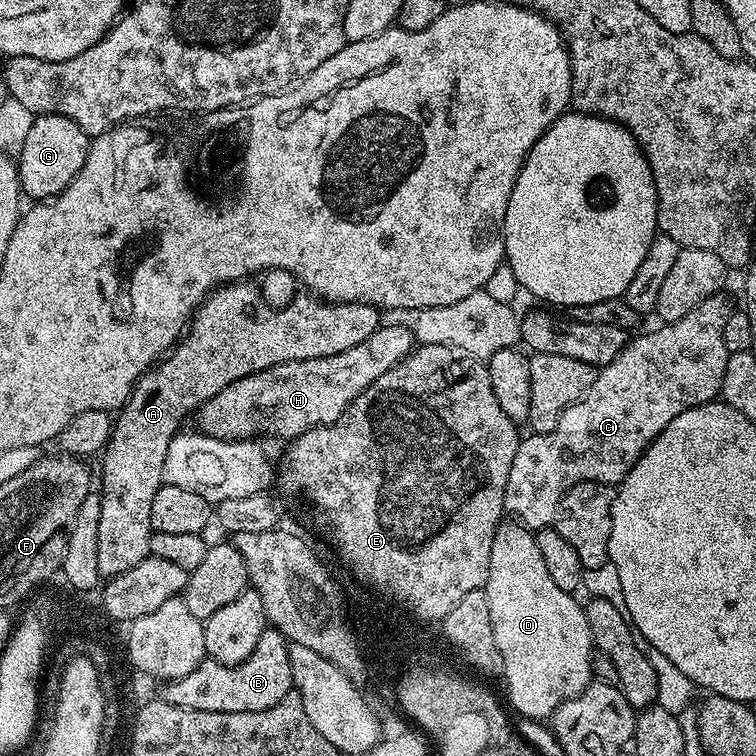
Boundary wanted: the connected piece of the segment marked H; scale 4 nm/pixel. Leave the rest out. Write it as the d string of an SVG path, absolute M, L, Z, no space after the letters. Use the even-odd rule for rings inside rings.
M385 323L377 332L370 334L366 342L358 342L358 346L352 347L351 350L342 350L342 354L330 354L330 358L286 362L230 382L226 390L218 390L214 398L210 398L200 407L194 420L200 423L197 424L199 431L219 440L279 438L281 441L291 442L301 436L307 428L316 428L319 424L333 424L375 380L382 378L386 370L402 362L412 351L413 329L408 326L403 328L400 324Z

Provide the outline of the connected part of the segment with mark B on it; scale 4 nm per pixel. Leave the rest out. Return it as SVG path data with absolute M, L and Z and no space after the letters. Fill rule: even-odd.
M265 627L254 654L246 662L226 666L217 660L205 659L190 674L163 685L162 698L167 704L182 706L190 710L214 710L215 712L253 712L270 710L274 702L282 702L286 694L293 691L292 667L288 653L289 641L278 629Z

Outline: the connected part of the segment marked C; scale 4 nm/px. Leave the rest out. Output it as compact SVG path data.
M717 294L698 302L690 314L678 318L678 322L661 323L653 332L633 335L609 364L597 371L594 386L578 402L574 402L558 418L558 426L549 432L532 432L521 439L518 454L510 465L510 478L506 478L504 511L515 523L533 530L556 523L558 502L578 482L602 482L618 486L630 474L630 470L644 456L645 450L687 408L713 403L720 396L722 374L726 374L726 362L730 353L722 342L722 330L726 318L734 310L734 304Z

